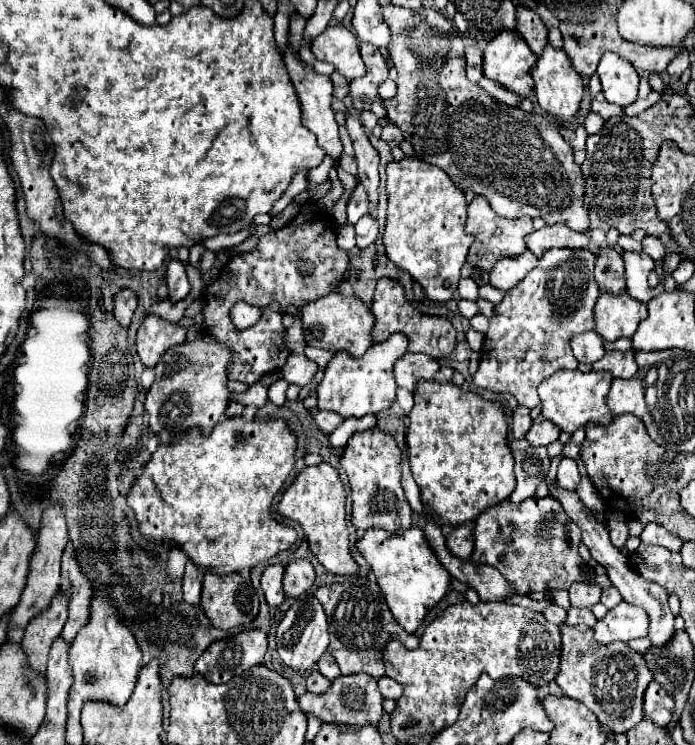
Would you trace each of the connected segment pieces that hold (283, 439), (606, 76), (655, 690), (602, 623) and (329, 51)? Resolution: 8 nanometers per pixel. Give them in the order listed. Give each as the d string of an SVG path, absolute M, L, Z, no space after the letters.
M239 416L225 418L209 436L191 430L169 448L161 444L127 494L127 504L135 512L139 532L151 542L179 546L199 570L211 570L217 576L251 570L259 562L277 556L297 538L293 528L275 522L269 512L275 494L295 464L295 442L295 436L283 420L243 420Z
M605 54L597 66L603 84L603 94L611 104L629 106L637 100L639 76L635 68L617 54Z
M655 680L651 682L651 686L647 686L643 712L647 718L651 718L651 722L655 722L655 726L667 726L671 720L673 698Z
M621 600L591 630L599 644L609 644L615 640L627 642L633 638L643 638L647 636L647 626L649 626L647 612Z
M329 26L323 34L319 34L311 42L311 52L329 64L335 66L335 70L345 76L347 80L359 78L365 74L365 66L359 54L357 38L351 30L345 26Z

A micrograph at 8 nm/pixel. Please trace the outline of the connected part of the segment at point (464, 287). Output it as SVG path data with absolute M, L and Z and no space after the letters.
M461 278L458 284L460 298L475 301L479 296L479 286L472 278Z

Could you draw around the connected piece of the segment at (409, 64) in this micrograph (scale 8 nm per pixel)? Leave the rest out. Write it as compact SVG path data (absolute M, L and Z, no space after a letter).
M389 4L383 8L383 18L393 36L389 54L399 74L397 96L393 100L383 100L383 104L391 122L397 124L405 140L413 144L417 158L445 170L463 192L471 190L487 198L491 208L503 218L539 216L545 224L565 224L575 232L587 232L589 216L583 206L585 180L579 164L573 160L573 150L559 128L539 114L525 114L519 108L493 100L485 90L469 82L465 76L463 40L453 28L447 32L447 20L439 12L413 12Z

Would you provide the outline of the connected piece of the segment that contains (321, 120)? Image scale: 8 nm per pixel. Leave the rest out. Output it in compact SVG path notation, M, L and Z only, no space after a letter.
M291 48L285 50L285 66L287 66L291 84L295 86L295 92L297 92L299 104L301 104L301 120L303 120L303 124L317 136L317 142L319 142L319 146L327 152L327 156L331 156L335 162L339 162L341 152L343 152L343 146L341 146L339 132L337 132L339 124L335 122L335 112L333 112L333 108L331 108L333 84L331 84L329 76L319 76L319 74L315 74L309 66L305 66L303 62L297 60L297 56L293 54Z

